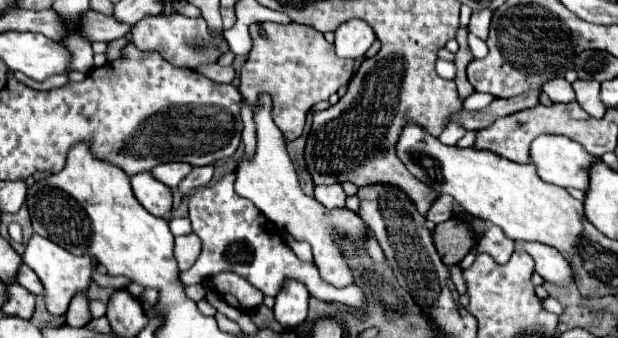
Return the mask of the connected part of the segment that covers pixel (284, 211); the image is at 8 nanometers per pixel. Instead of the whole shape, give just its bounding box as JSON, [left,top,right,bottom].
[234,95,368,287]

